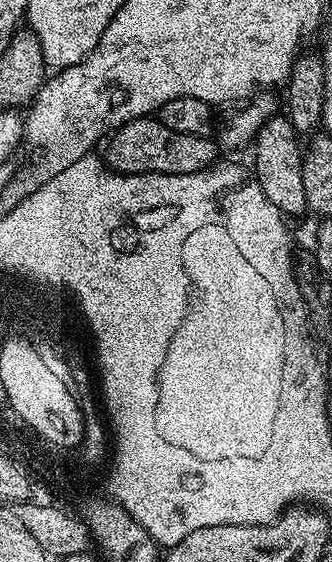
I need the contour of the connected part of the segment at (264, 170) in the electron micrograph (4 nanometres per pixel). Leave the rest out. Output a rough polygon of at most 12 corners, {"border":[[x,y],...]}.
{"border":[[275,114],[254,135],[254,177],[283,217],[307,211],[300,133]]}

